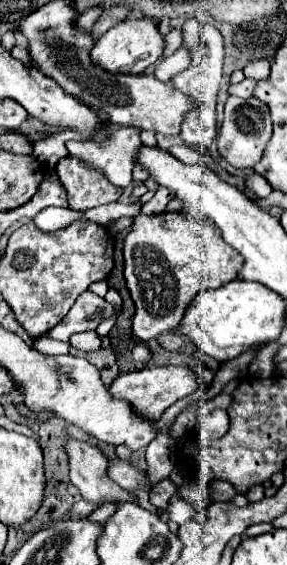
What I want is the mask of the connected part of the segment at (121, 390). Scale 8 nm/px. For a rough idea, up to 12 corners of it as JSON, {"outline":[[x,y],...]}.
{"outline":[[161,365],[119,375],[109,389],[157,421],[197,391],[189,367]]}

